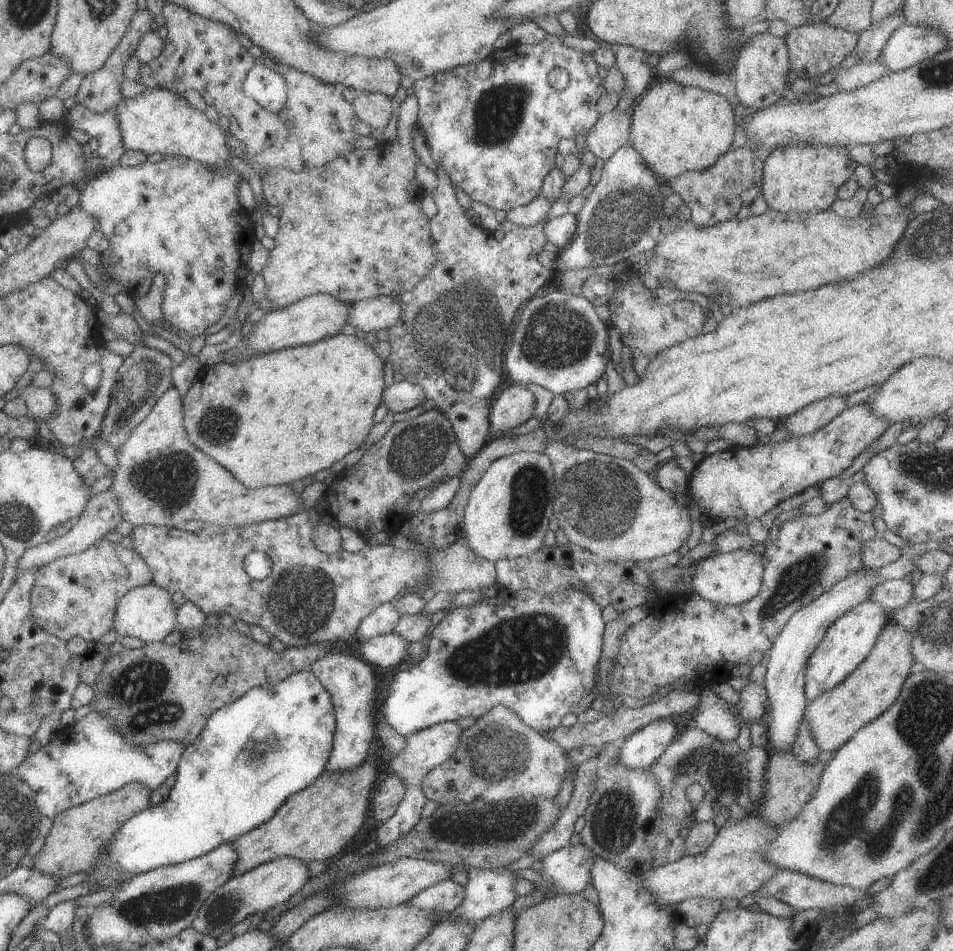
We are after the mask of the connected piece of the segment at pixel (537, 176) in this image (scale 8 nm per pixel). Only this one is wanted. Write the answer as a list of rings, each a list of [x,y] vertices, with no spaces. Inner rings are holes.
[[[547,35],[536,45],[516,44],[516,50],[512,46],[506,48],[506,50],[496,50],[496,52],[492,52],[484,60],[480,60],[476,65],[474,63],[462,65],[452,70],[439,72],[434,76],[418,79],[413,82],[410,92],[415,95],[419,102],[416,126],[424,132],[425,144],[433,160],[438,166],[441,165],[448,171],[451,181],[454,182],[454,186],[457,185],[455,187],[456,191],[461,189],[466,194],[469,194],[472,201],[488,205],[496,210],[504,210],[504,212],[508,212],[514,207],[524,206],[541,194],[543,180],[555,168],[556,161],[554,160],[556,160],[556,154],[558,154],[558,142],[562,138],[575,138],[576,136],[580,136],[580,134],[587,136],[591,128],[598,122],[601,114],[598,112],[596,103],[600,95],[605,91],[603,79],[598,73],[598,68],[601,66],[596,62],[592,53],[565,46],[562,43],[563,38],[556,35]],[[555,66],[566,70],[568,76],[570,76],[568,86],[563,90],[556,89],[548,83],[548,74],[554,70]]]

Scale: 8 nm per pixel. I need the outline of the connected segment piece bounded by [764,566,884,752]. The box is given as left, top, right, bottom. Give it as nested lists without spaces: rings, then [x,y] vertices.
[[[866,566],[837,582],[828,592],[795,612],[784,625],[773,647],[767,652],[767,673],[764,686],[769,698],[769,715],[772,718],[767,730],[767,748],[772,751],[786,751],[792,748],[800,721],[810,702],[805,695],[805,672],[814,649],[825,637],[826,631],[851,608],[871,600],[874,588],[884,582],[876,575],[876,569]]]

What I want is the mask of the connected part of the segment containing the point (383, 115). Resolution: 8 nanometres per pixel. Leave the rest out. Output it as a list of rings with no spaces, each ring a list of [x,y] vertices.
[[[361,91],[352,104],[358,119],[381,131],[388,126],[395,112],[392,109],[392,100],[384,93]]]

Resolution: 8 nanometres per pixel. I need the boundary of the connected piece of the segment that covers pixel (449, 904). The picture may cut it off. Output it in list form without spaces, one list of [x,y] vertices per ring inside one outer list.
[[[448,879],[419,892],[408,903],[419,909],[436,911],[438,914],[451,913],[465,899],[465,886]]]

